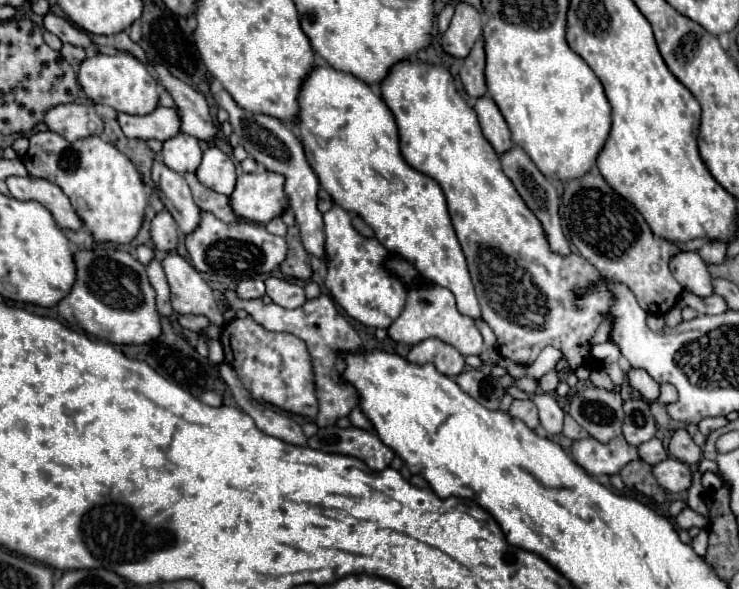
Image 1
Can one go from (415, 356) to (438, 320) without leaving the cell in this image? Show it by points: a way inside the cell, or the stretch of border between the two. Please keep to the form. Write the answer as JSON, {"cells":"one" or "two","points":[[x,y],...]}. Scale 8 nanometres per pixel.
{"cells":"two","points":[[411,346],[420,343],[420,341],[435,337],[444,341],[444,343],[453,345],[465,356]]}

